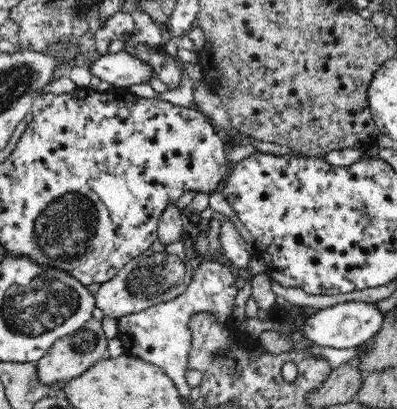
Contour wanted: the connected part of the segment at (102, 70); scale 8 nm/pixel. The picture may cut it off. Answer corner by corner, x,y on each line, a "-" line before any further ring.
120,51
114,55
107,54
88,65
93,79
98,78
113,86
129,88
131,85
146,83
153,70
140,59

